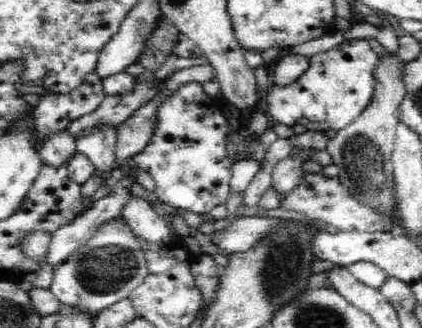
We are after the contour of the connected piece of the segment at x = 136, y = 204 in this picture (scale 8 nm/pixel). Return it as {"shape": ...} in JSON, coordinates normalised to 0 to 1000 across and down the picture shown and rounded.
{"shape":[[[322,598],[306,601],[306,613],[287,637],[284,668],[315,701],[325,723],[336,723],[355,741],[396,741],[410,713],[405,695],[377,662],[348,610]]]}

